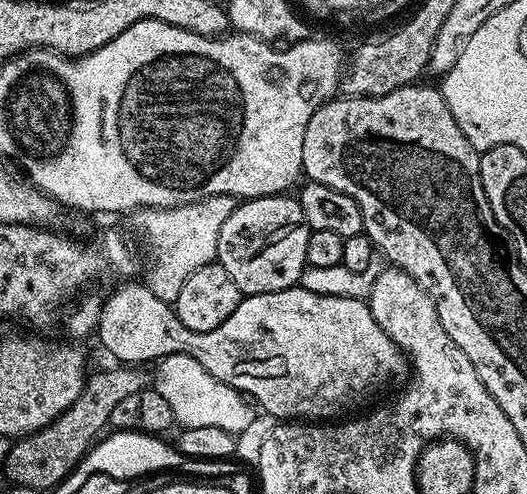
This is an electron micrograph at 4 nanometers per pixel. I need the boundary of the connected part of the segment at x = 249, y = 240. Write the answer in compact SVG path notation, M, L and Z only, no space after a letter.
M292 195L252 197L238 203L217 235L216 263L231 274L235 286L245 296L282 292L301 279L307 265L307 242L311 231L301 209L300 199Z

